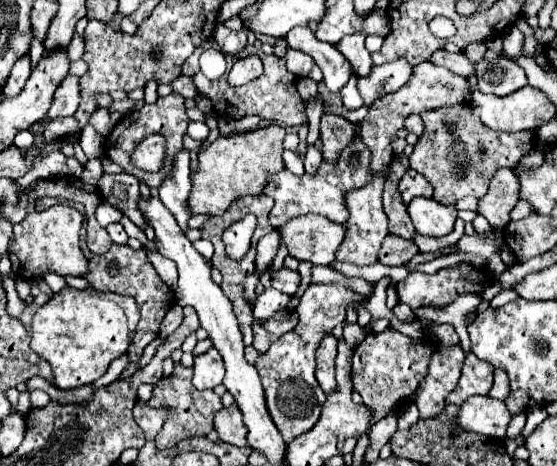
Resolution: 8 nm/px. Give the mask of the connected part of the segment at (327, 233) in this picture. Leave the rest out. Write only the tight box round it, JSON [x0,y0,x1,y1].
[278,215,346,265]

